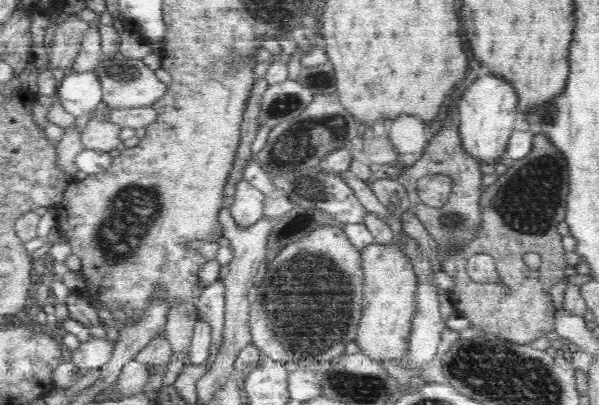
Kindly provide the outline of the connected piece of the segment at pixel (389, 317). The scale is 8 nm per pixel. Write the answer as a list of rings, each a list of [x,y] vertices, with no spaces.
[[[372,244],[361,251],[363,269],[363,312],[355,342],[360,352],[377,361],[402,358],[410,348],[410,333],[415,320],[419,284],[414,265],[399,244]]]

